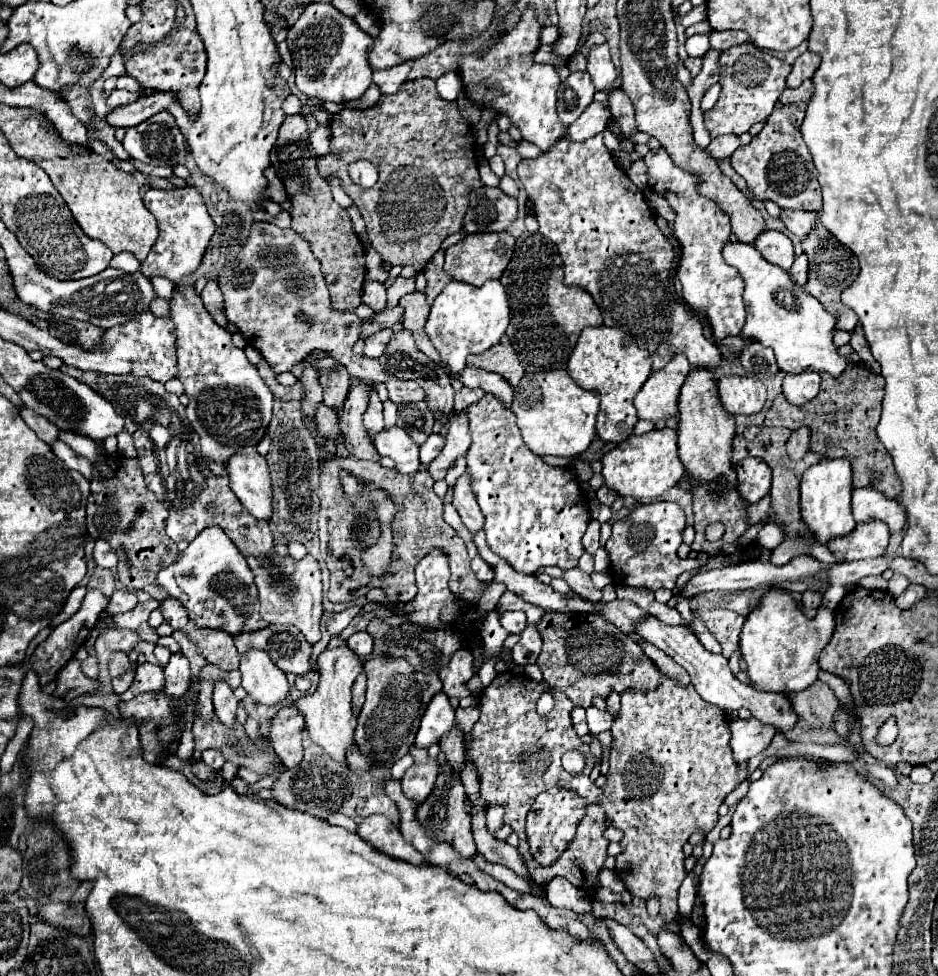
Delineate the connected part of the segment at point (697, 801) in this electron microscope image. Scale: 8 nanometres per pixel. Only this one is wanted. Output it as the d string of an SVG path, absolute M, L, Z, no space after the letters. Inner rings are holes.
M661 674L661 684L653 692L623 692L621 710L611 728L613 744L609 756L609 774L603 786L601 806L611 826L623 832L621 854L617 856L615 874L633 896L643 900L655 896L661 904L659 916L673 922L677 912L677 892L685 878L683 844L693 832L709 832L717 822L717 808L723 798L745 778L747 768L735 764L731 754L731 736L725 724L725 712L701 700L693 686L679 686Z

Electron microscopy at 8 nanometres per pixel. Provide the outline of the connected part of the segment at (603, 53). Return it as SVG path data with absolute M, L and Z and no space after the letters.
M585 40L579 42L579 50L585 54L587 58L587 72L591 74L591 80L595 84L597 90L605 92L607 96L611 94L611 84L617 80L617 70L611 62L611 56L609 56L609 46L607 44L601 44L597 48L585 48L583 46Z

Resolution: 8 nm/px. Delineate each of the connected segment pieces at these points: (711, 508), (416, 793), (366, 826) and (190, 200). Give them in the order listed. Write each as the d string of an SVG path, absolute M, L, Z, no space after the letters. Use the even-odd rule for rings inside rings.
M691 370L689 380L681 388L679 396L679 460L685 468L685 474L691 482L693 494L693 516L695 516L695 540L691 544L693 550L703 550L709 554L707 562L699 570L683 572L677 578L677 590L683 590L693 574L701 570L729 566L729 554L723 552L725 542L737 542L749 530L747 522L747 502L741 498L737 490L737 476L731 464L731 448L735 438L735 418L729 416L721 404L717 404L717 382L709 370ZM713 522L725 524L725 534L717 542L709 542L705 538L705 528Z
M427 760L425 764L415 764L411 766L403 780L401 780L401 786L403 786L403 794L411 800L415 800L417 804L423 804L425 798L433 792L433 786L435 786L435 780L437 780L437 774L439 774L439 762L437 760Z
M381 814L369 816L363 824L359 824L357 834L367 844L371 844L379 852L383 852L395 860L405 860L411 864L423 864L423 860L425 860L421 856L421 852L417 852L413 846L409 846L409 842L403 840L399 828Z
M195 186L171 190L149 188L143 194L143 204L157 218L159 238L153 244L149 256L141 262L141 274L149 280L155 276L163 276L177 286L185 276L191 276L201 266L207 246L215 234L215 224L207 212L201 192Z

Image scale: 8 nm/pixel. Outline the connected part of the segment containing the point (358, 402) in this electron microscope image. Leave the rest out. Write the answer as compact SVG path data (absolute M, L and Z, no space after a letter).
M359 378L351 380L349 394L347 394L343 410L341 410L341 426L343 426L345 446L351 456L379 462L379 454L377 454L375 446L371 444L371 438L363 426L363 414L367 410L371 392L375 392L373 384L367 384Z

